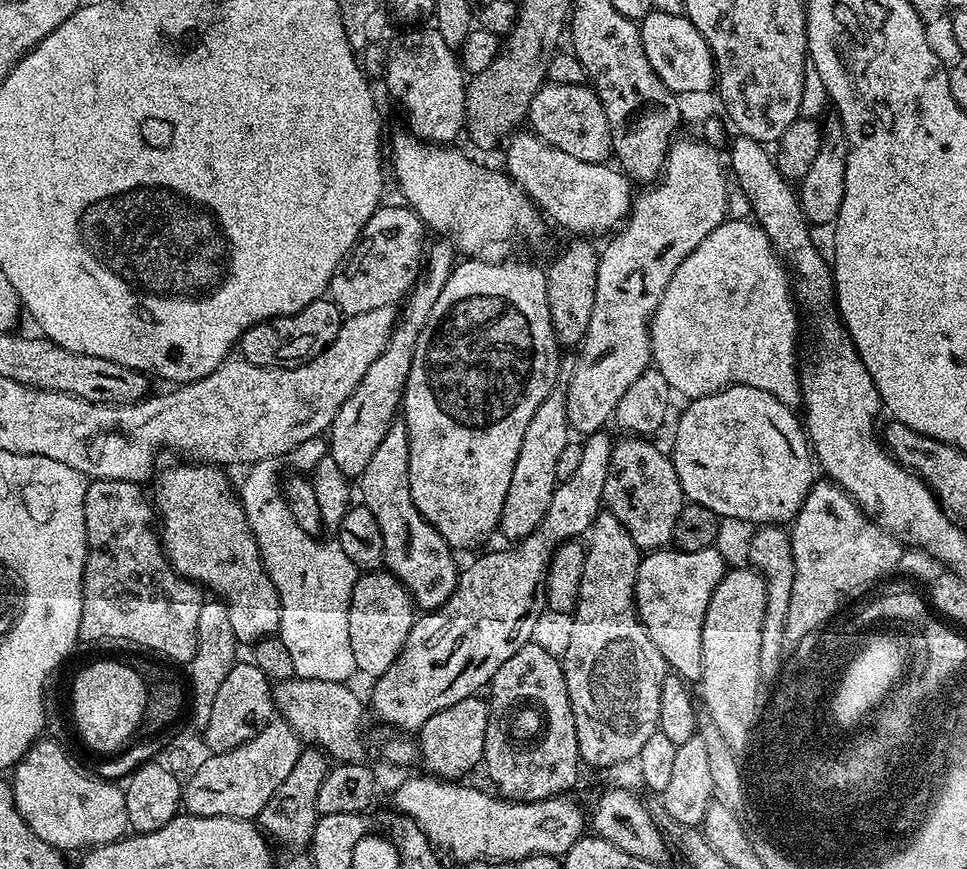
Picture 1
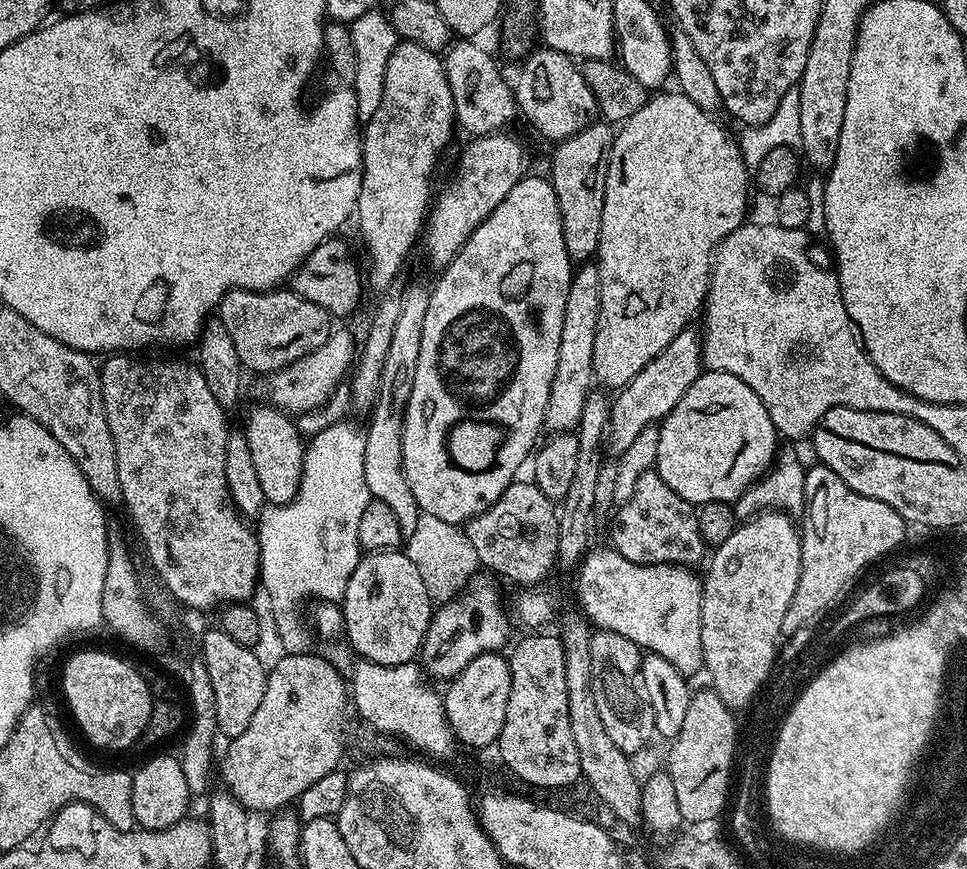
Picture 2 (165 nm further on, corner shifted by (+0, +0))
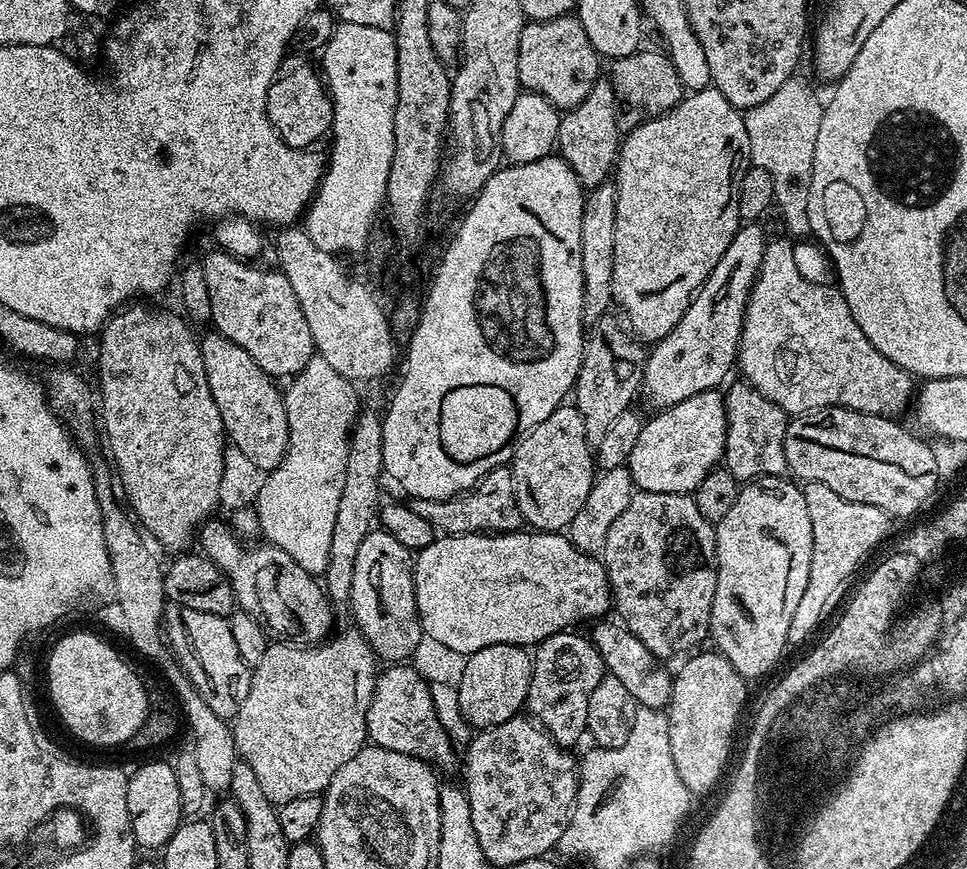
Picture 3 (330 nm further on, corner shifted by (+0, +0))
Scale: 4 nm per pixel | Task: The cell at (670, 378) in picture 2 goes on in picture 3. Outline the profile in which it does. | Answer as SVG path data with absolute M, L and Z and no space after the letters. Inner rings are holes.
M756 222L741 226L730 246L726 246L726 254L718 258L718 266L714 266L704 285L692 297L678 326L655 341L653 348L656 349L647 353L642 396L648 399L652 410L672 408L678 402L686 402L686 398L694 398L694 394L719 389L719 384L729 379L728 371L731 368L733 371L737 363L744 311L762 266L766 235L760 226Z

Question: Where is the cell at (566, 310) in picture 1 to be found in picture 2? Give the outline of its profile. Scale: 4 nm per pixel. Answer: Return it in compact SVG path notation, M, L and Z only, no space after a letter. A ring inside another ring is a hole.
M608 122L587 124L582 131L559 141L552 152L550 183L558 198L562 214L562 232L566 238L568 257L574 262L588 262L595 257L598 238L602 234L602 202L606 198L606 170L616 137Z

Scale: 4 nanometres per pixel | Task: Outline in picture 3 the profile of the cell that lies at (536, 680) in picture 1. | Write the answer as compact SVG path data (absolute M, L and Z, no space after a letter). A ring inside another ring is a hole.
M576 630L554 634L535 645L527 711L551 734L555 744L575 749L575 744L586 736L590 694L594 694L594 686L598 686L604 675L602 658L587 635L579 636Z

